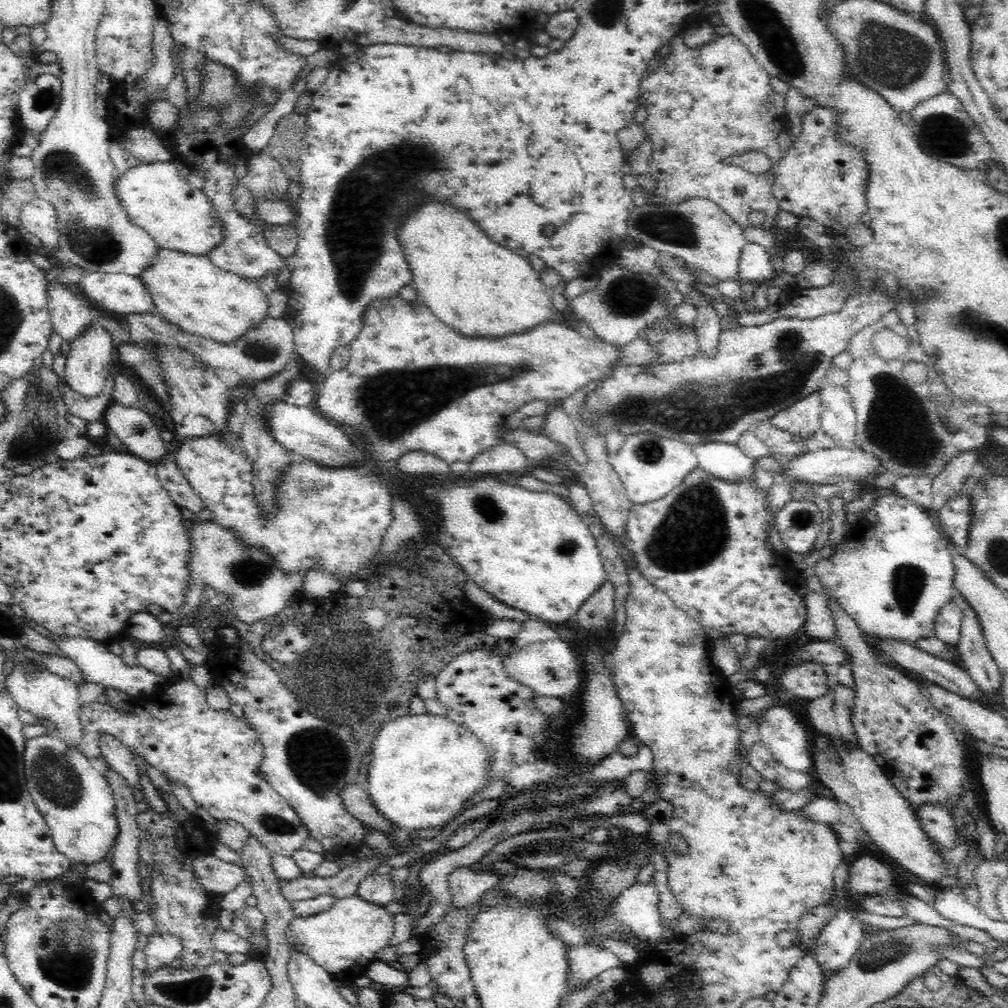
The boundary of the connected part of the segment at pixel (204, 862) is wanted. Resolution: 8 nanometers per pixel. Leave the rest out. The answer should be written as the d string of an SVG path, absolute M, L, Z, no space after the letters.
M211 853L198 856L193 864L198 883L207 891L220 896L235 889L248 878L245 869L240 864L223 862Z

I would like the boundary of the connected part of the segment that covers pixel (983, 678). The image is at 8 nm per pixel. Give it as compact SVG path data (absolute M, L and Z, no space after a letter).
M959 592L952 598L952 602L956 603L963 612L961 637L955 647L958 651L959 663L982 691L997 694L1002 684L1001 672L991 652L988 651L978 615Z

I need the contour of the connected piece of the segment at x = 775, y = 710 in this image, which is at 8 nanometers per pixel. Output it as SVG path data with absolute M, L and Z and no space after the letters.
M773 706L761 711L759 715L759 742L762 743L772 756L787 769L798 772L813 773L812 737L806 723L788 706Z

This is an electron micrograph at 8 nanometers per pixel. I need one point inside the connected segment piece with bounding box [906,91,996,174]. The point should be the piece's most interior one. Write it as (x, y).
(946, 132)

